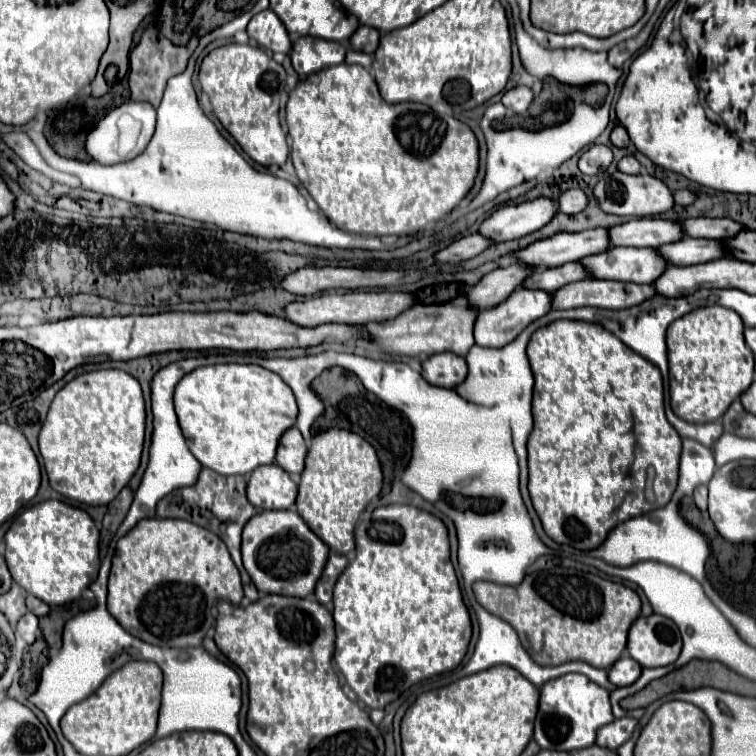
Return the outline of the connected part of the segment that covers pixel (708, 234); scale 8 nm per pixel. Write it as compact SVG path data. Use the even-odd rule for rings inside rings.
M683 219L685 231L689 237L705 237L705 239L727 239L735 237L737 231L743 231L745 225L735 223L733 219Z

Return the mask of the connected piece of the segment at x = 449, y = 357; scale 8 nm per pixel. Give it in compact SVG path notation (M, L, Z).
M437 353L423 363L421 375L439 387L457 387L467 377L467 363L455 353Z

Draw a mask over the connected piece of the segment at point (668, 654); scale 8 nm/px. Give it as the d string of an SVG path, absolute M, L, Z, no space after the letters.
M663 615L639 617L629 629L627 651L643 667L671 665L681 653L679 629Z

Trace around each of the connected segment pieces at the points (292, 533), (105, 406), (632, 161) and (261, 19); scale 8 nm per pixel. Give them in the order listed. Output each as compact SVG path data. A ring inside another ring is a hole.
M263 511L251 517L243 529L243 565L263 593L287 597L311 597L327 563L329 547L309 529L297 511Z
M99 369L69 381L53 399L39 433L39 451L51 487L79 503L107 505L141 463L145 399L139 381L121 369Z
M627 155L627 157L623 157L623 159L619 161L619 171L629 173L629 175L637 175L637 173L641 173L641 163L639 163L635 157Z
M265 9L261 13L257 13L249 25L247 25L247 33L251 39L255 39L261 47L281 53L289 53L291 51L291 37L285 29L285 25L279 21L279 17L271 11Z

